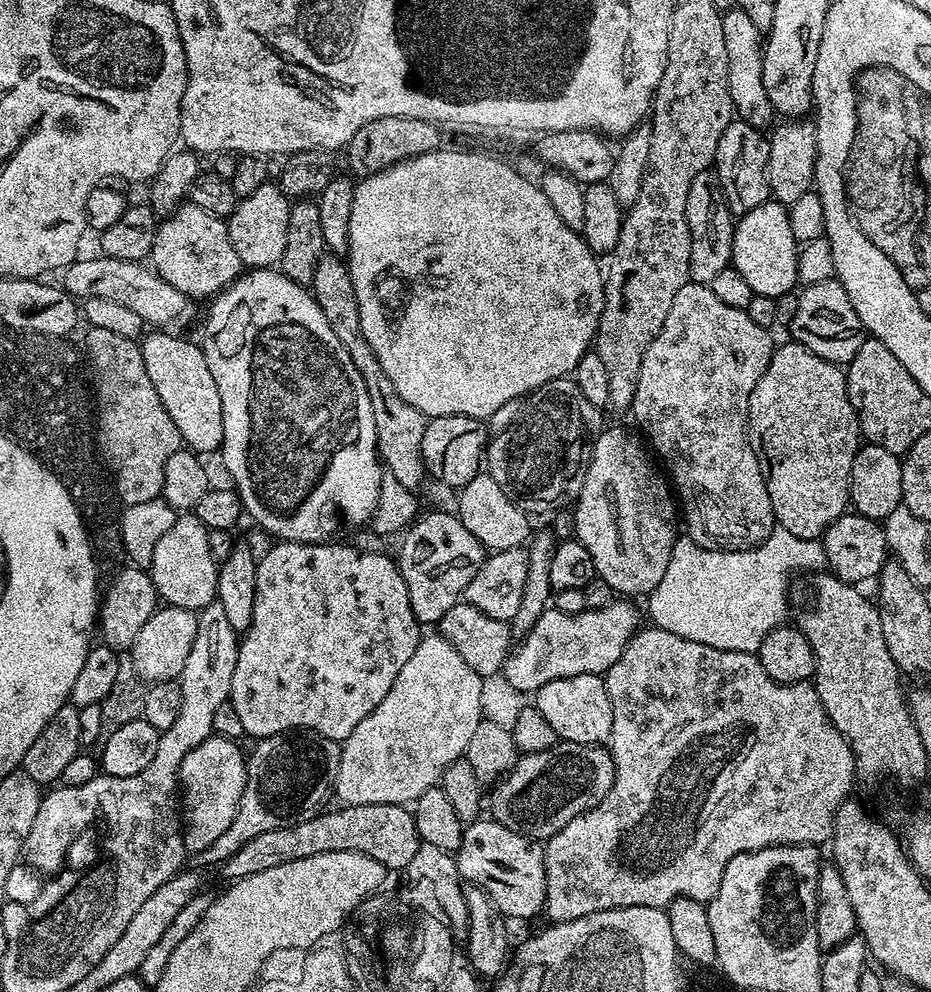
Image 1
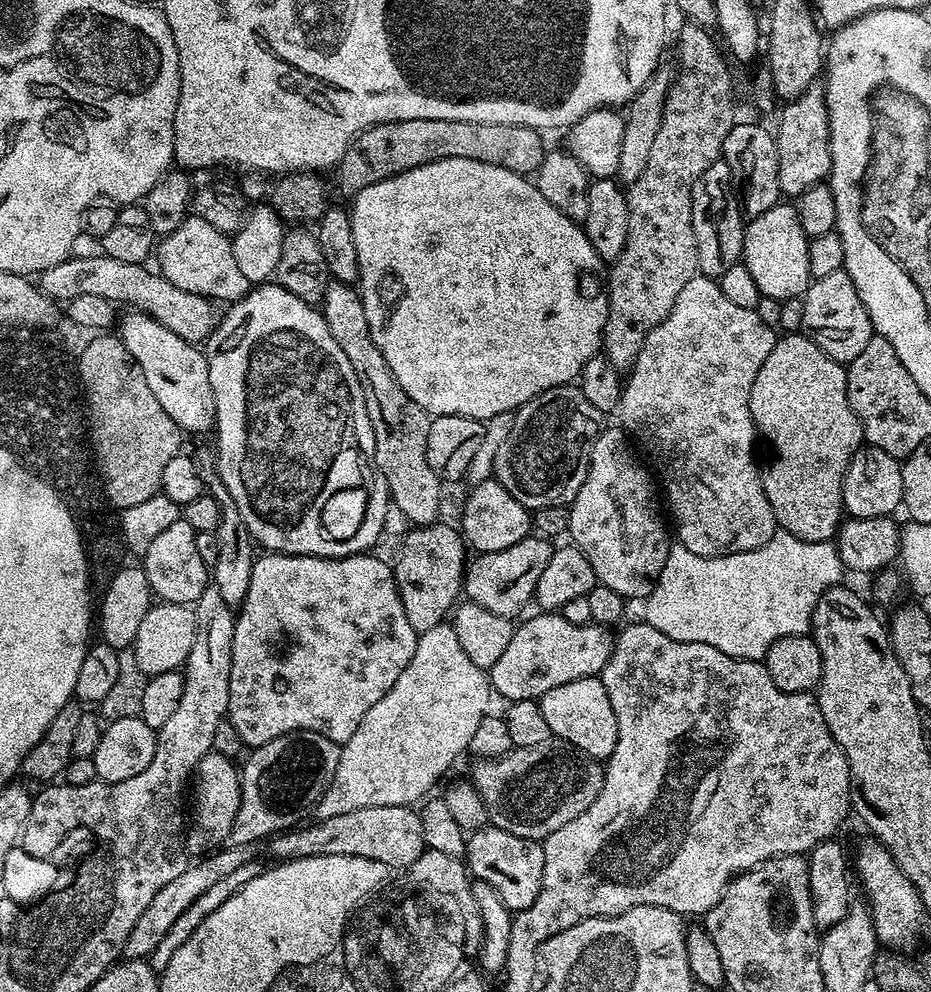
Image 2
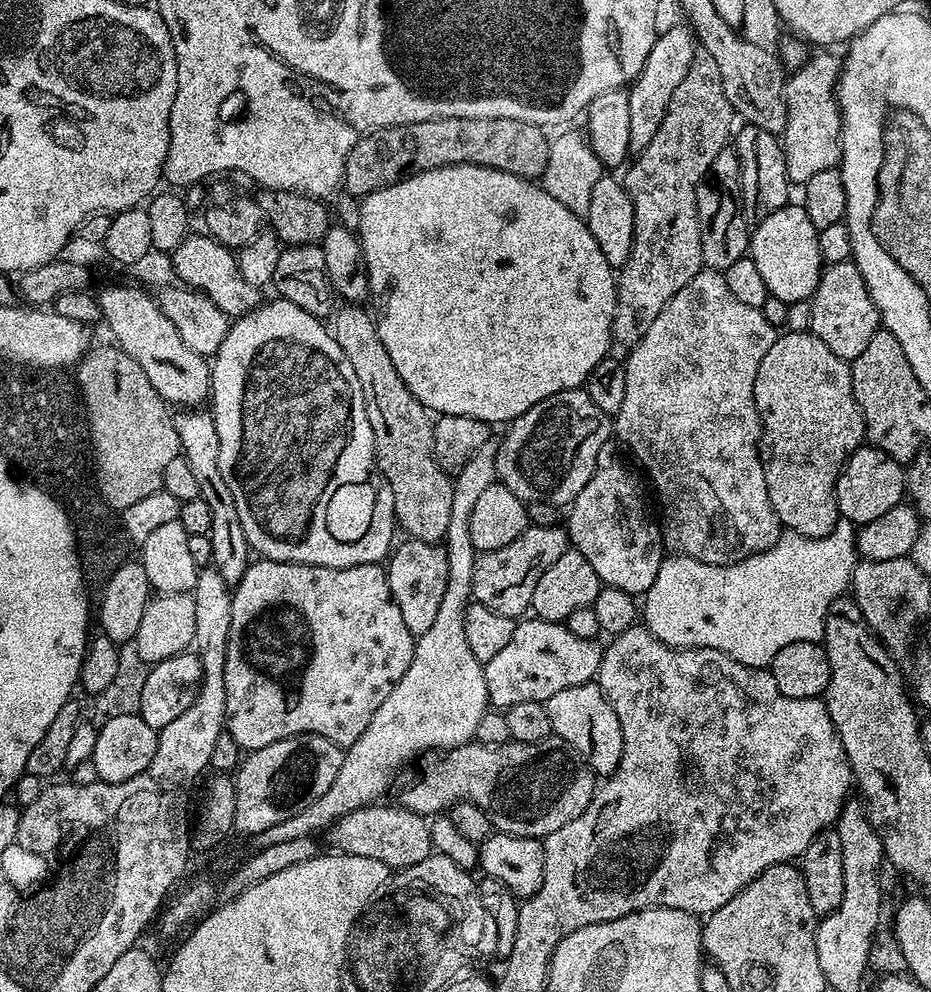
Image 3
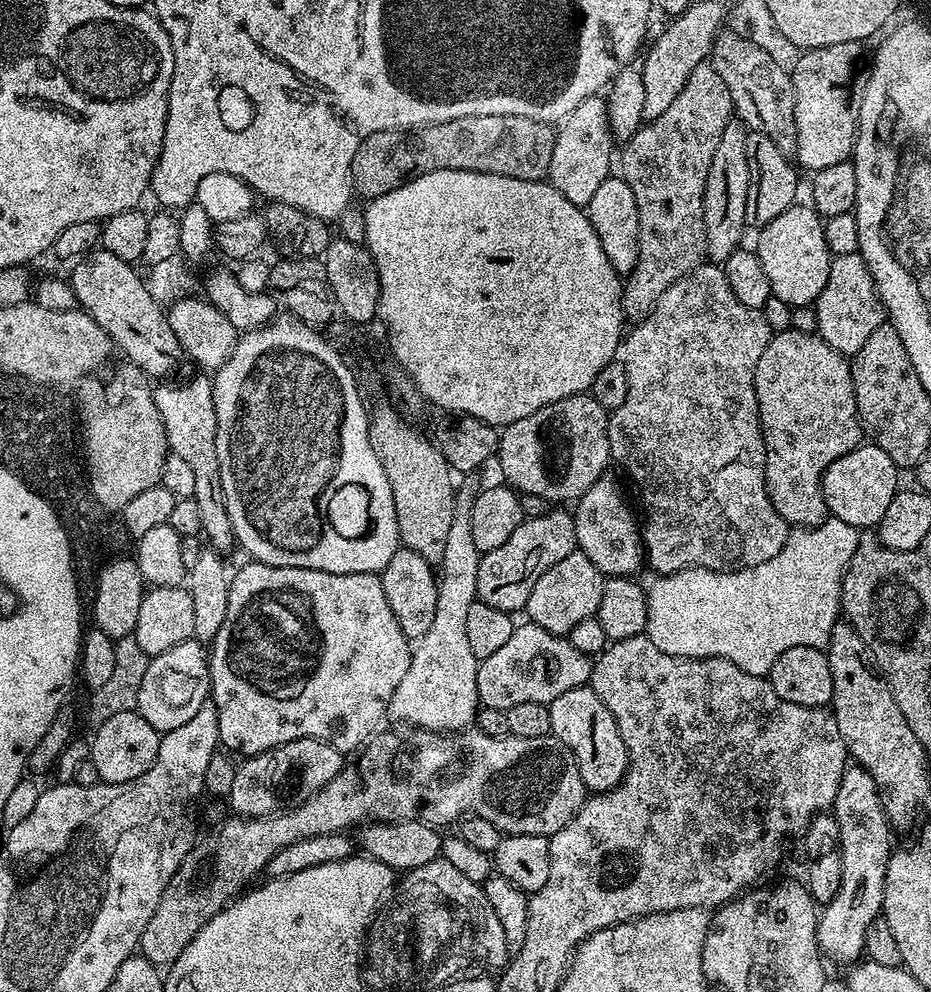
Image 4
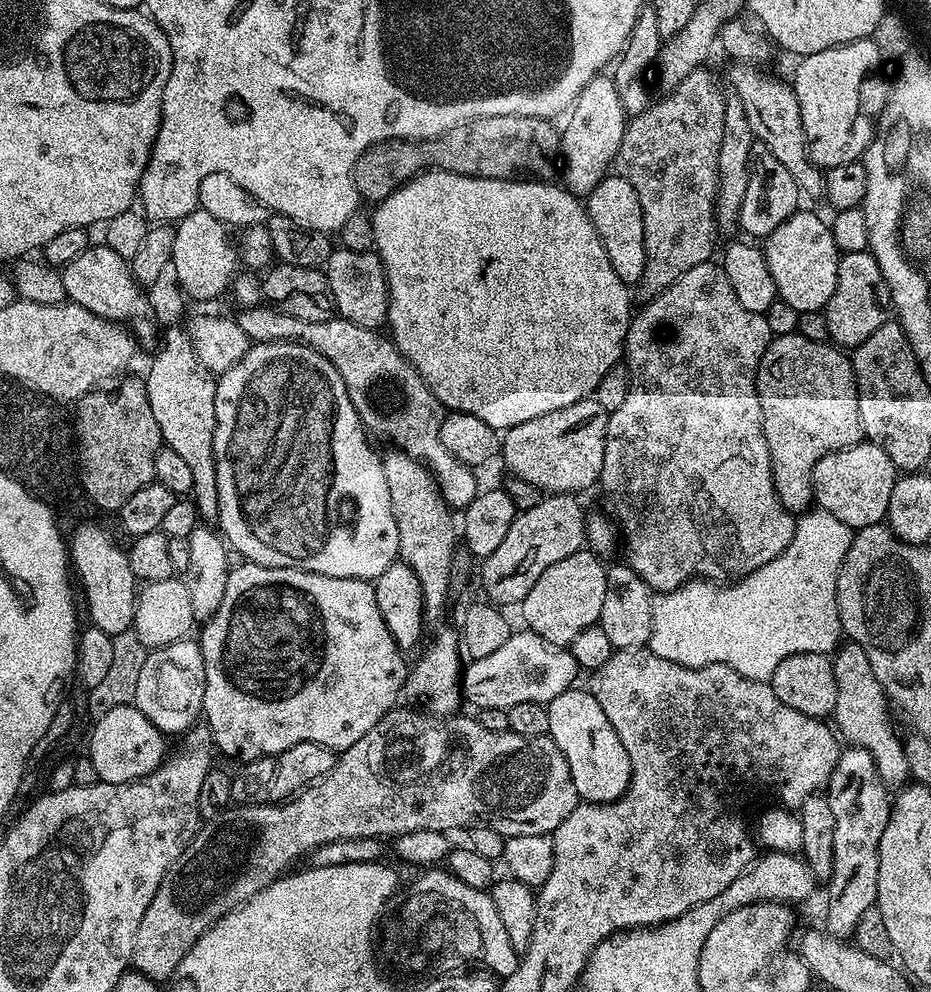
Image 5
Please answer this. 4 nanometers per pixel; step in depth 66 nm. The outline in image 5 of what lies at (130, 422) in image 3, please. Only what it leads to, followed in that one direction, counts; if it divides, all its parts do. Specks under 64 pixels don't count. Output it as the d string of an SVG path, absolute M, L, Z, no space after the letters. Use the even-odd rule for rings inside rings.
M143 379L123 380L119 381L121 384L117 388L90 391L74 404L77 416L74 420L74 455L78 461L80 484L95 507L97 504L112 514L119 513L126 498L155 481L154 458L162 446L158 422L154 422L154 414L150 411L150 398Z

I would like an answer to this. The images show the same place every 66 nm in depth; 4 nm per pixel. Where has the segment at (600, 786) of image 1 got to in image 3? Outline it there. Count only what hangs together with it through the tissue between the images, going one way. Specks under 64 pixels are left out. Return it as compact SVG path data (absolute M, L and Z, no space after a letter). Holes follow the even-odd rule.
M559 738L521 744L469 742L433 756L436 757L426 761L421 766L420 773L405 786L399 803L411 812L417 812L419 816L431 818L447 813L448 809L465 800L476 804L485 812L493 829L509 832L511 836L543 838L558 830L558 826L566 826L566 822L578 818L582 810L590 806L592 796L598 787L597 777L591 767Z

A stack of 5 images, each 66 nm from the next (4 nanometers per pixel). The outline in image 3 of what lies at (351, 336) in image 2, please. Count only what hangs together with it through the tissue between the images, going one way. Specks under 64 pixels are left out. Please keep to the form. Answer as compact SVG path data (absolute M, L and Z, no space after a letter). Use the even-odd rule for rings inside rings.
M356 302L340 307L331 317L330 331L354 369L358 386L362 386L366 418L370 418L370 430L374 430L376 465L394 494L397 525L405 528L411 539L431 544L443 541L450 526L452 480L449 473L440 469L434 454L433 417L429 409L420 404L414 394L410 394L398 370L394 370L390 354L386 354L386 346L382 346L378 338L373 313L363 312Z

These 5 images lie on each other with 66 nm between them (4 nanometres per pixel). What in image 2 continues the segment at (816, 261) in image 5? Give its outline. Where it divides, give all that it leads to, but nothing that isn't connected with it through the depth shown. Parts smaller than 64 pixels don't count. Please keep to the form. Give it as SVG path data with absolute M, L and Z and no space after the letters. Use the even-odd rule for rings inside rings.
M781 202L766 210L766 214L758 214L747 221L742 262L746 270L750 270L761 296L781 302L795 296L803 297L814 279L808 244L810 238L802 230L802 222L798 222L795 203Z

